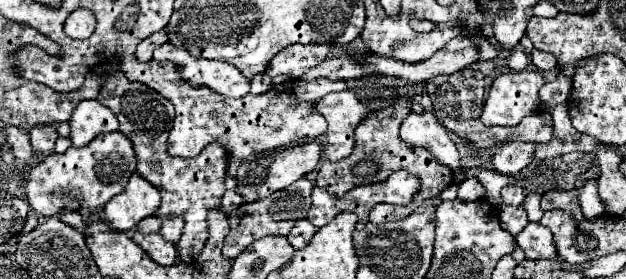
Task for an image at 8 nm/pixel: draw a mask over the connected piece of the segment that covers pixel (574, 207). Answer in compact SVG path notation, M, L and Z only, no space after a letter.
M548 190L544 194L544 210L564 210L568 214L572 214L576 218L576 222L582 222L582 214L578 208L578 200L576 200L576 192L558 192L558 190Z

